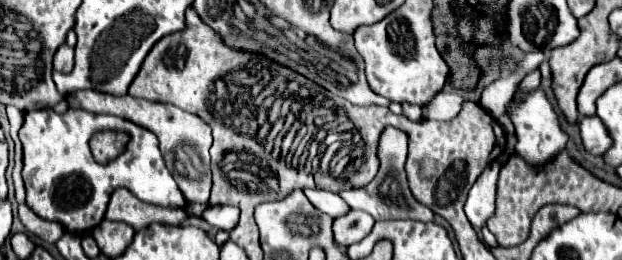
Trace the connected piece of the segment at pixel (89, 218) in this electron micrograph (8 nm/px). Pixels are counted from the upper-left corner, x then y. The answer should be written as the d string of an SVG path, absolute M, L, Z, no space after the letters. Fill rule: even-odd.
M38 109L26 113L20 141L24 147L22 177L26 185L26 205L40 219L60 223L66 233L82 237L96 229L104 219L110 193L118 187L126 187L134 197L156 207L186 209L186 199L178 191L158 151L156 135L122 117L78 109L58 115L52 109ZM100 131L126 131L130 135L124 151L108 163L96 163L88 147L92 135Z

